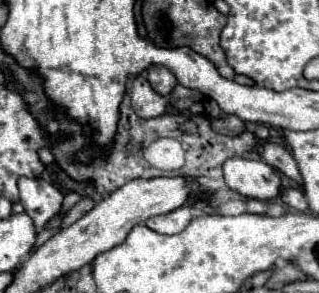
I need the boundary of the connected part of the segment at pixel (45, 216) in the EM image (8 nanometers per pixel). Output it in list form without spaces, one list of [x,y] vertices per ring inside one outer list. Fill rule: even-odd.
[[[21,177],[19,193],[21,193],[21,205],[25,207],[25,213],[33,219],[35,227],[39,229],[45,227],[55,215],[61,213],[63,193],[43,179]]]

